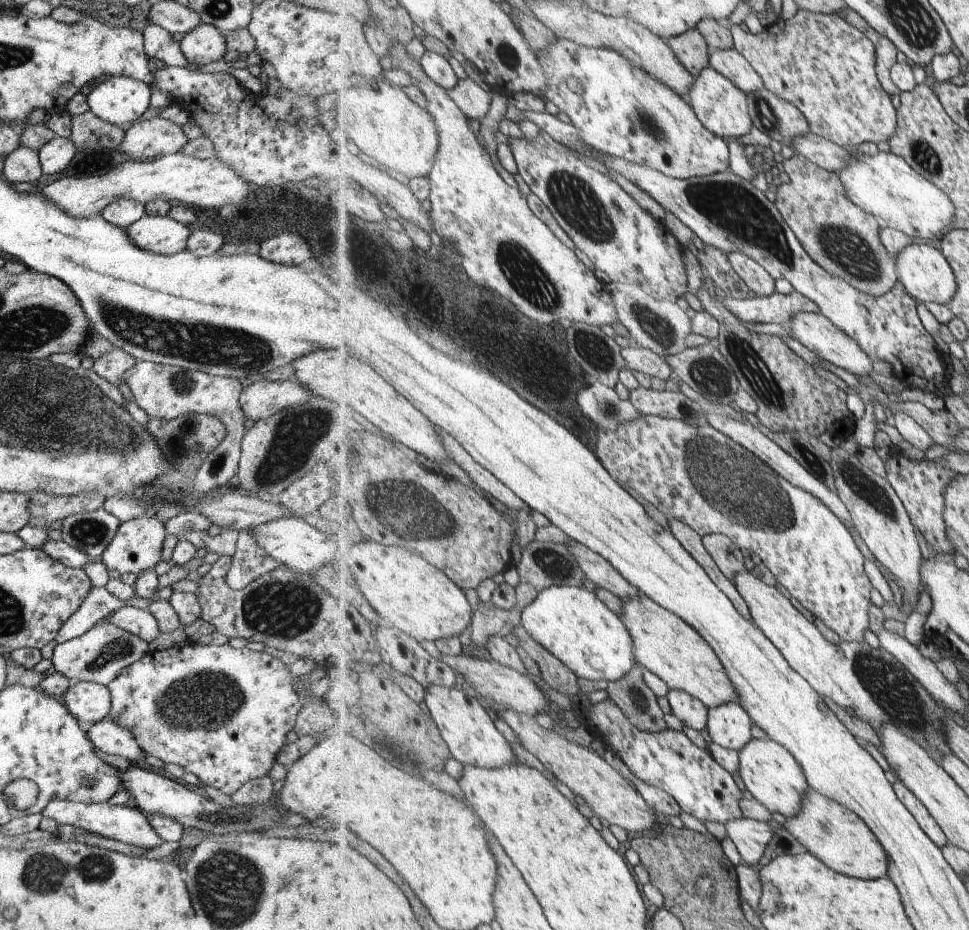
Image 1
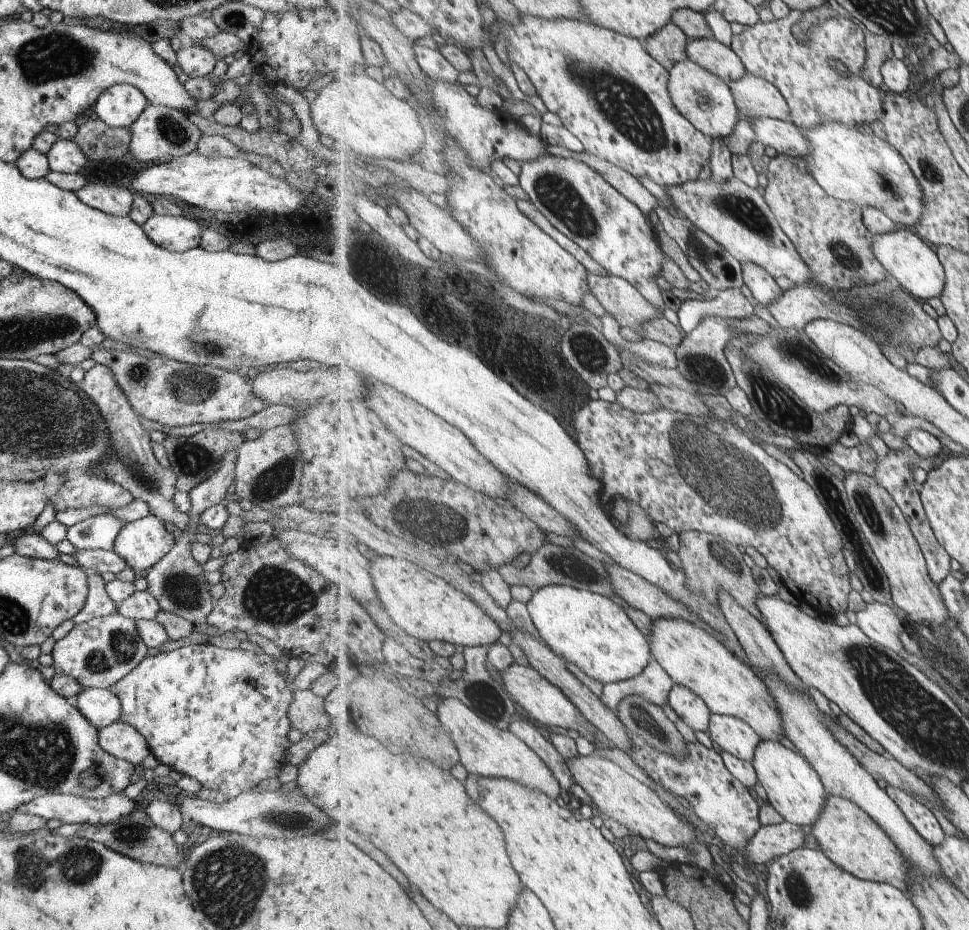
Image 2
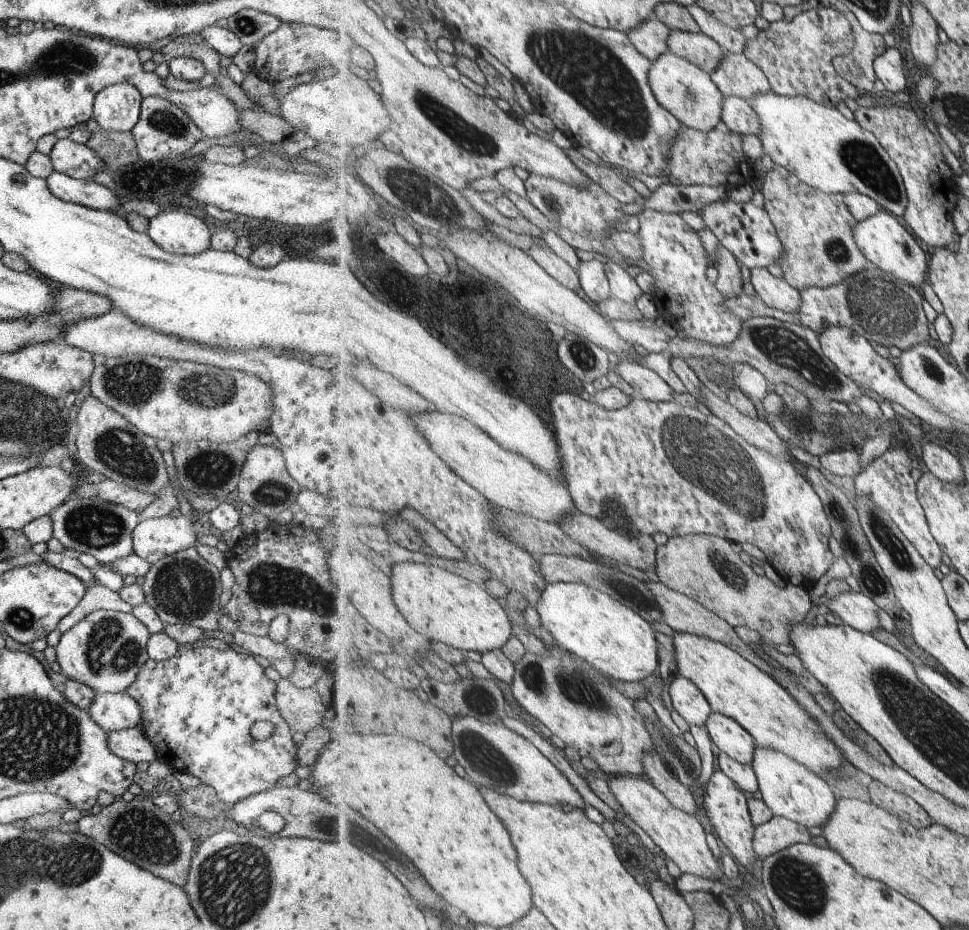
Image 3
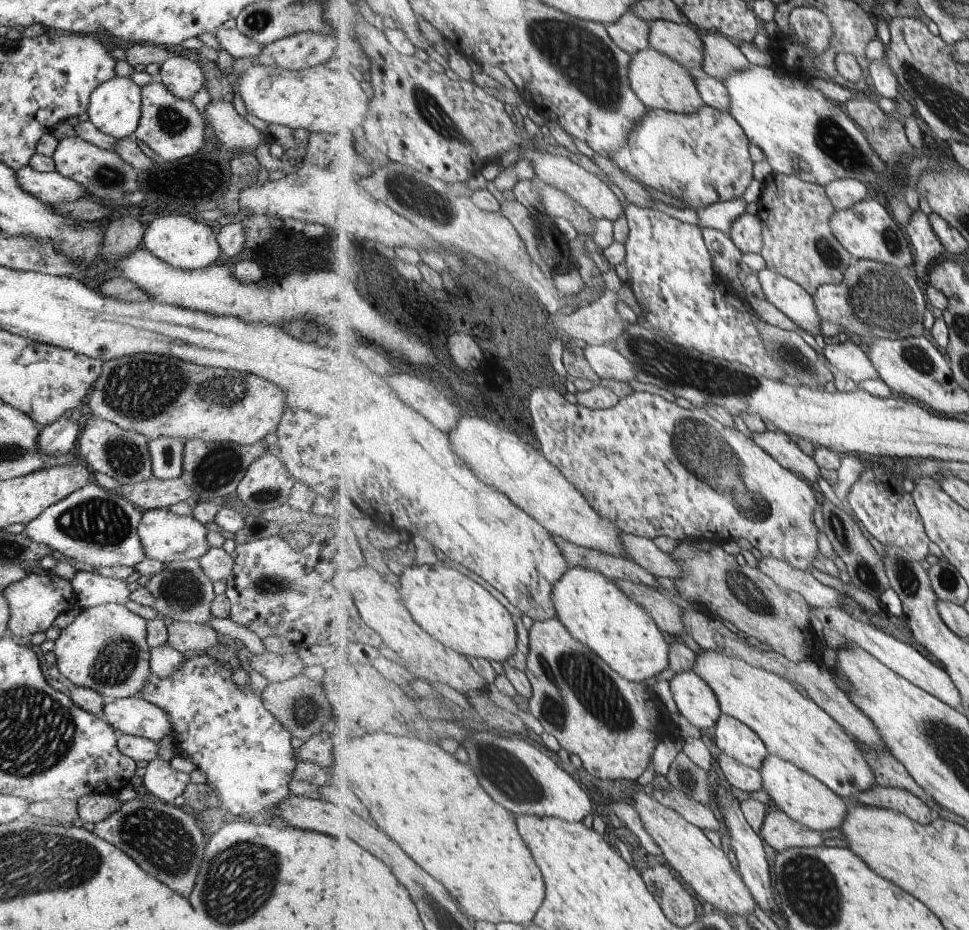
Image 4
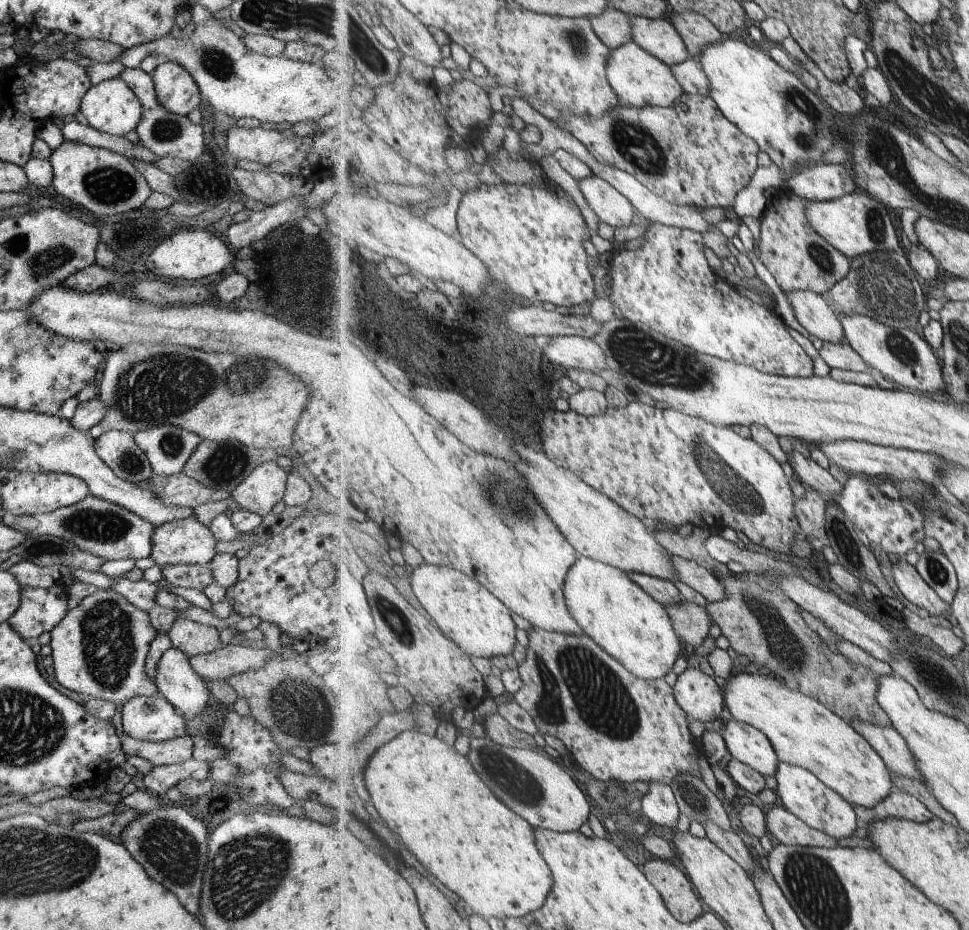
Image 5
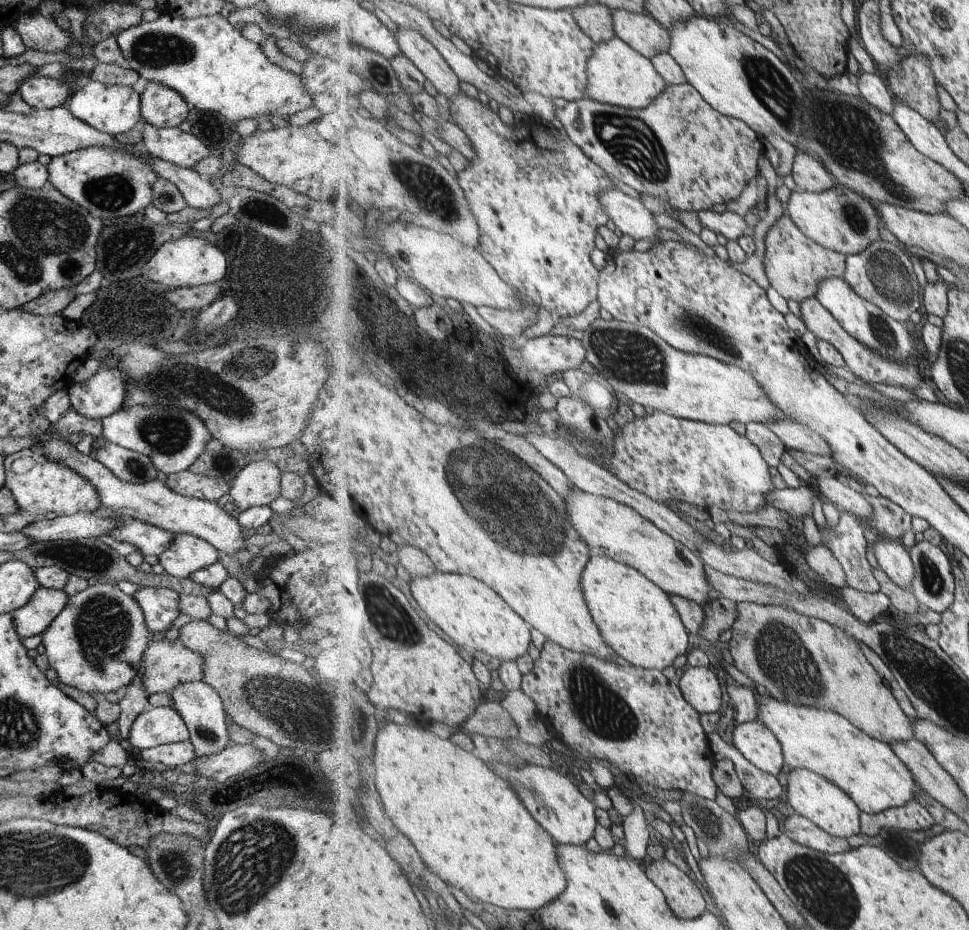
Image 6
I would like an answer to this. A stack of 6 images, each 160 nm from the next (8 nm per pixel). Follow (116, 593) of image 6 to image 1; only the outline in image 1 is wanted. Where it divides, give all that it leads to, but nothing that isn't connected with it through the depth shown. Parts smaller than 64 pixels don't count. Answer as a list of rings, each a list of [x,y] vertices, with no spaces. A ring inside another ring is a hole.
[[[107,619],[95,623],[80,637],[57,644],[52,652],[53,668],[68,681],[91,681],[102,685],[111,682],[126,666],[147,652],[147,643],[127,631],[118,629]]]

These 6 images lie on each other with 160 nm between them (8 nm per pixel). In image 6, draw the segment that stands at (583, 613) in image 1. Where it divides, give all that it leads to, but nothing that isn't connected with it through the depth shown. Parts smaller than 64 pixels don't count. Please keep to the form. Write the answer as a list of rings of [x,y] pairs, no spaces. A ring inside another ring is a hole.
[[[592,555],[584,570],[580,585],[583,587],[584,597],[588,602],[594,621],[608,645],[619,658],[642,669],[665,670],[681,654],[687,656],[691,642],[689,642],[687,627],[684,625],[678,608],[672,602],[671,596],[649,577],[641,574],[641,571],[608,556]]]

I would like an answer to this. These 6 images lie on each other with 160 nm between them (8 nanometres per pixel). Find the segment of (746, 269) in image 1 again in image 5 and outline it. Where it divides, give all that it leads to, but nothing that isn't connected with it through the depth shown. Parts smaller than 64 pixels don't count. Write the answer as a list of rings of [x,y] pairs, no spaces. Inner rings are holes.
[[[792,290],[783,294],[792,305],[799,324],[824,343],[844,343],[846,332],[842,320],[825,298],[812,290]]]

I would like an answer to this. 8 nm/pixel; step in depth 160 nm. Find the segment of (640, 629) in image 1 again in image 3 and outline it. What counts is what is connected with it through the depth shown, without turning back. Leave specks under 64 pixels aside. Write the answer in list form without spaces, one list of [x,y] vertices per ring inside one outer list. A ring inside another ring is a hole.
[[[675,632],[673,638],[679,674],[703,691],[713,713],[728,715],[740,722],[759,746],[785,753],[818,775],[840,768],[841,762],[847,761],[810,712],[773,675],[725,643],[693,633]]]

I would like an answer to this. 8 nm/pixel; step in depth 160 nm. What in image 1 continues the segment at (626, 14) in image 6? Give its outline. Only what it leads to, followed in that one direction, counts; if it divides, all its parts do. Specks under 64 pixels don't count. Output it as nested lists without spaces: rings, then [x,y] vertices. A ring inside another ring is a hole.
[[[715,49],[710,52],[710,66],[724,74],[746,93],[766,88],[764,78],[737,49]]]

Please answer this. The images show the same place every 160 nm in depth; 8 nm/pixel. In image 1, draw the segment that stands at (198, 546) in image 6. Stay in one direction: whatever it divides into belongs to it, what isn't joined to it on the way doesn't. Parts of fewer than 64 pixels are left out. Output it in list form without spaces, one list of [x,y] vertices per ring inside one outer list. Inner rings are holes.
[[[135,517],[128,521],[123,521],[117,527],[113,538],[109,541],[109,544],[104,548],[104,551],[100,554],[99,559],[109,570],[117,570],[119,574],[129,574],[132,572],[137,575],[147,569],[153,569],[155,564],[160,560],[161,544],[163,544],[163,538],[166,535],[164,525],[155,517]]]

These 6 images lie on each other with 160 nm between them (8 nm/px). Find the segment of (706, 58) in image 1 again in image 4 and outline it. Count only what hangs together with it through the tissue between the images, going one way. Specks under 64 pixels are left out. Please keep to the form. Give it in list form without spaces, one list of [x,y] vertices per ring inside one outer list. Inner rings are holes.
[[[633,12],[624,14],[620,21],[606,27],[610,37],[632,56],[650,47],[650,21]]]

